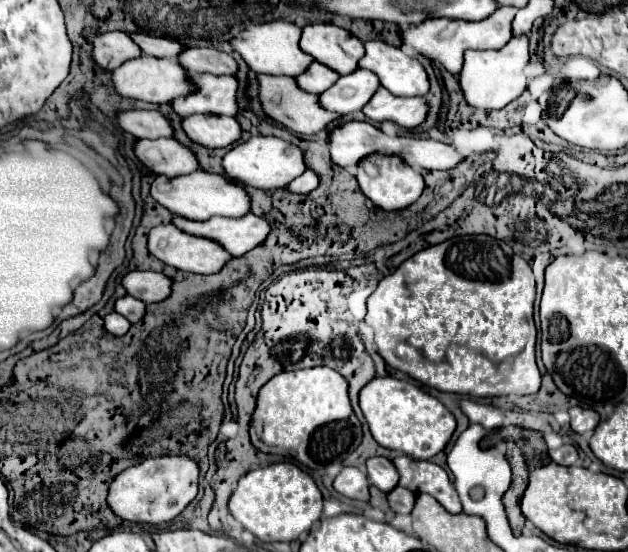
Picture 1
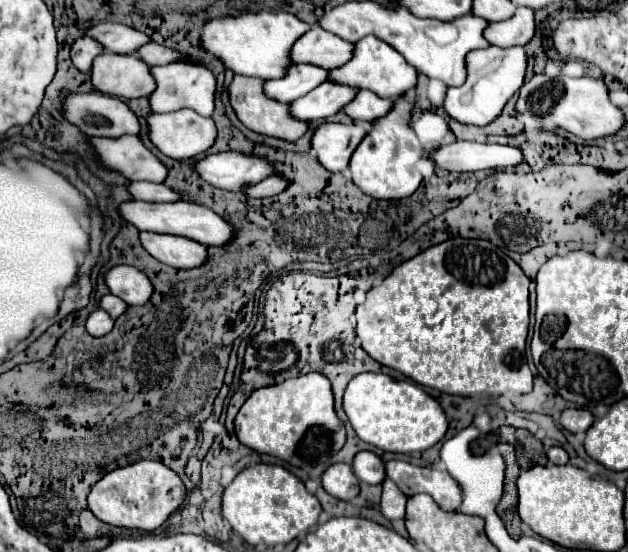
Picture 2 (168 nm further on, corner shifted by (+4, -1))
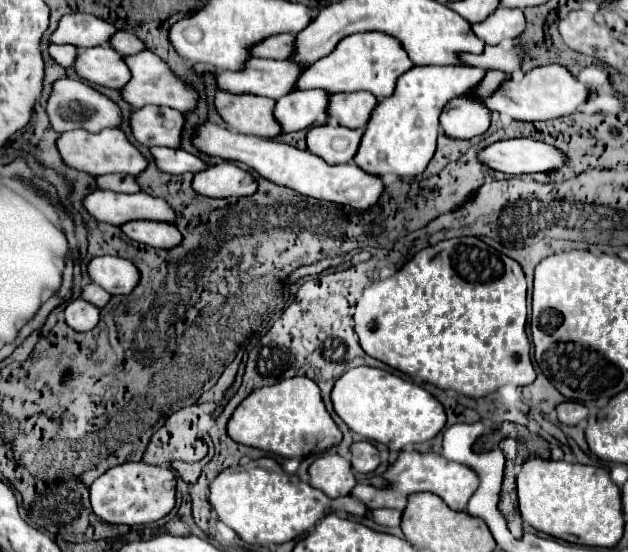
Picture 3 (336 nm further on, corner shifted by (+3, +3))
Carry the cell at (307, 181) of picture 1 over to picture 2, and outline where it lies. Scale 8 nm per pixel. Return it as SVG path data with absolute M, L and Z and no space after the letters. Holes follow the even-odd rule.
M270 176L270 178L258 182L256 186L246 188L244 194L252 196L252 198L266 198L266 196L280 194L282 190L286 190L286 178L284 176Z

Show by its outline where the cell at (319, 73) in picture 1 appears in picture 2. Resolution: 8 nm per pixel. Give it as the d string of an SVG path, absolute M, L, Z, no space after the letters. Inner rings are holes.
M292 64L288 74L278 80L266 80L266 94L278 102L294 102L302 98L322 82L326 82L328 72L312 64Z

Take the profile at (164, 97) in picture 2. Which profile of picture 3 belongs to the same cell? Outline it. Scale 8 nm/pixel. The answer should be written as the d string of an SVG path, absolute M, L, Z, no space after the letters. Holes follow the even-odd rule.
M141 50L139 54L129 54L123 56L123 60L127 62L129 70L131 70L131 82L127 82L127 86L123 86L121 98L133 106L133 108L143 108L147 104L157 104L157 106L167 106L167 108L175 108L179 112L189 112L195 108L197 102L197 94L191 86L187 86L185 82L177 80L177 76L167 68L167 64L155 56L149 50Z

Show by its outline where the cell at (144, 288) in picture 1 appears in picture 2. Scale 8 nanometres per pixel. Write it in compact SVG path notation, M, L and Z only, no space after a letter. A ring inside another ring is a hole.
M116 266L106 272L104 280L110 292L130 306L144 306L150 302L150 294L154 292L150 278L134 266Z

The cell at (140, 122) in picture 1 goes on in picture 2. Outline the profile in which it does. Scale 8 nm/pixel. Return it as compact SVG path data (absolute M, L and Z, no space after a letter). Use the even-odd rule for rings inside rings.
M100 92L68 96L64 116L88 136L118 138L124 134L140 134L136 114L122 100Z

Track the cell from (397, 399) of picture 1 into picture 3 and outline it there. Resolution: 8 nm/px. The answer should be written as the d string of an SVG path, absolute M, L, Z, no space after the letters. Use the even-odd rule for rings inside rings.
M359 366L347 370L333 386L333 410L357 434L389 446L393 454L407 444L431 440L445 426L445 410L427 390L391 372Z

